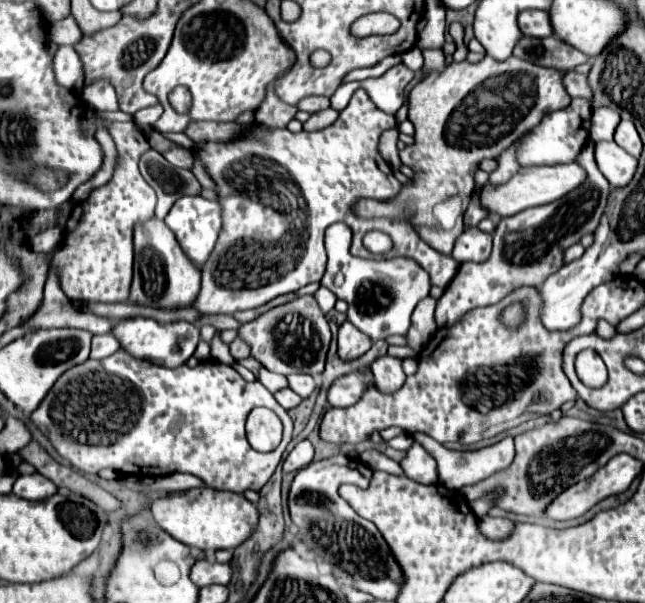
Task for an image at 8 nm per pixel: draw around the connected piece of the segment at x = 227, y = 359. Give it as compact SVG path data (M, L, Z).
M215 335L215 339L211 341L211 357L217 359L217 361L221 361L221 363L225 363L225 365L233 365L233 363L235 363L235 359L233 359L231 353L229 353L229 347L223 345L217 335Z

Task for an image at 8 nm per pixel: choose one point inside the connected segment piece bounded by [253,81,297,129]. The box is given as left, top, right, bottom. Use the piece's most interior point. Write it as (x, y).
(273, 114)

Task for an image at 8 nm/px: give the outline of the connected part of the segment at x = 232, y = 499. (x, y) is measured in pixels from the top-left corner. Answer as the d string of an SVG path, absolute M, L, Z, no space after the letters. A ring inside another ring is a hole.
M211 487L205 489L189 489L177 491L175 495L165 495L151 505L155 523L167 531L173 539L181 541L183 545L197 547L201 551L207 549L235 549L251 531L255 531L255 523L259 523L259 513L255 505L239 493L231 491L217 491Z

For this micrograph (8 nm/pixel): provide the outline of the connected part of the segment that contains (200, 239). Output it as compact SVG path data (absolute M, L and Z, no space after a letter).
M183 197L179 199L169 215L165 217L165 225L175 233L183 253L191 259L191 263L201 271L203 269L203 263L207 263L213 247L215 247L215 241L219 237L219 231L221 231L221 207L217 201L209 201L209 199L203 199L203 197Z

